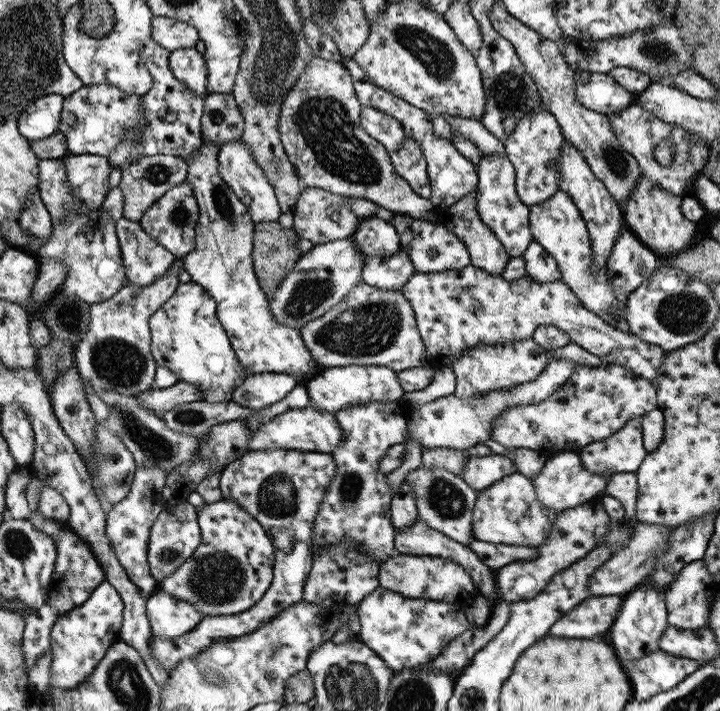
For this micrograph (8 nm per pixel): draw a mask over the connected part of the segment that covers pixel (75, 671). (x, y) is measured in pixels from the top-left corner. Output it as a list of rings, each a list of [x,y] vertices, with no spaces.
[[[104,581],[90,594],[90,598],[82,606],[67,611],[58,618],[52,629],[53,657],[50,684],[67,691],[84,683],[108,648],[120,641],[123,611],[124,602],[120,594],[107,581]]]

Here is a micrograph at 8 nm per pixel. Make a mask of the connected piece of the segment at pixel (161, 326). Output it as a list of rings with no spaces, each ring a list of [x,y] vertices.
[[[195,282],[182,283],[174,291],[172,298],[170,298],[170,304],[166,304],[166,308],[159,308],[158,312],[154,313],[154,320],[150,318],[149,328],[154,328],[154,354],[153,356],[158,356],[157,367],[164,366],[171,371],[174,380],[188,381],[197,387],[200,387],[205,392],[204,401],[209,403],[218,403],[218,402],[227,402],[231,400],[233,390],[238,387],[237,380],[239,379],[240,374],[242,374],[243,367],[234,352],[232,345],[232,338],[225,331],[225,327],[221,324],[220,318],[217,316],[217,301],[213,299],[213,296],[205,289],[202,288],[202,285],[196,284]]]

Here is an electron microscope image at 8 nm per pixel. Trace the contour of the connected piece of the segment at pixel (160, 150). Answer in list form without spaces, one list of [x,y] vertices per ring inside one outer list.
[[[153,37],[143,46],[142,58],[148,64],[149,72],[153,75],[154,86],[146,95],[142,95],[142,113],[146,117],[144,134],[134,134],[132,130],[126,132],[126,138],[112,150],[109,162],[114,168],[124,168],[135,164],[140,158],[155,155],[171,155],[182,157],[189,161],[194,154],[198,154],[204,142],[201,136],[201,119],[203,116],[203,98],[196,98],[190,89],[182,84],[170,70],[170,51],[160,46]]]

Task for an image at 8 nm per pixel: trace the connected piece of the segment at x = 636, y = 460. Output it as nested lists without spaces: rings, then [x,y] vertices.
[[[630,419],[617,433],[611,437],[580,448],[579,458],[590,472],[604,475],[607,480],[610,475],[621,472],[635,473],[646,458],[647,450],[642,442],[641,419]]]

